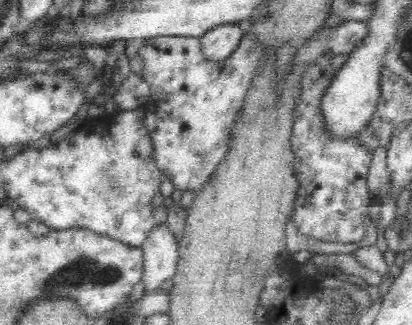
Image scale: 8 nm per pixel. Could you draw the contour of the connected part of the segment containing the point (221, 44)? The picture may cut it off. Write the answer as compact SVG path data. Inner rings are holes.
M233 23L217 26L205 32L204 36L197 40L197 43L206 60L226 62L238 50L243 37L242 29Z

